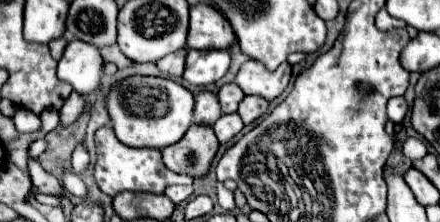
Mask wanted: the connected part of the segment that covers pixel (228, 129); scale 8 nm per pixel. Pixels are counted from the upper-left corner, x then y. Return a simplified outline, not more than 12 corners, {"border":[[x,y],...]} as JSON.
{"border":[[238,113],[222,115],[212,125],[220,143],[242,131]]}

